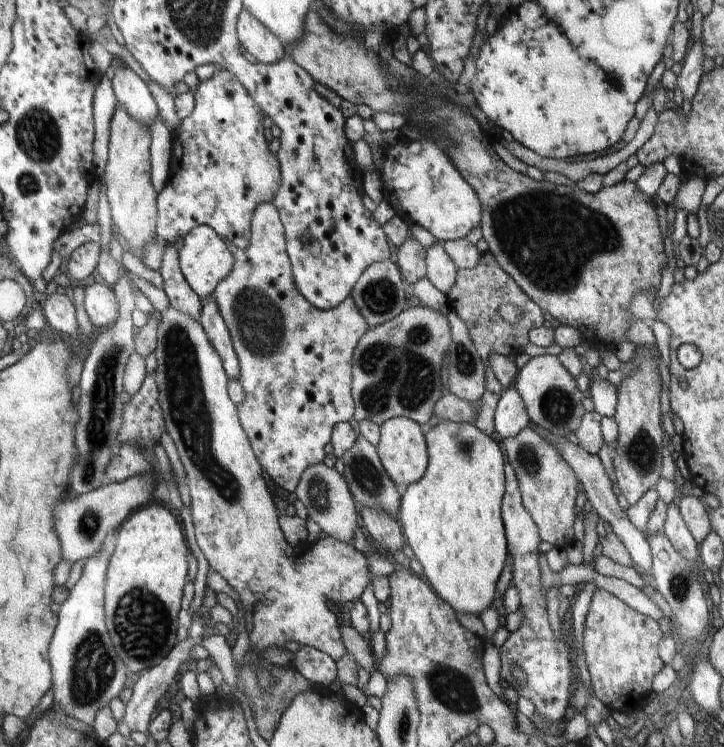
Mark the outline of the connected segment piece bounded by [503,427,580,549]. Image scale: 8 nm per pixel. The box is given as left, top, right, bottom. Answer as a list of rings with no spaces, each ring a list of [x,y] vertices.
[[[530,427],[523,428],[514,438],[503,440],[506,458],[515,470],[524,508],[539,530],[542,542],[565,549],[575,541],[573,529],[577,519],[575,500],[580,492],[576,474],[552,444]]]

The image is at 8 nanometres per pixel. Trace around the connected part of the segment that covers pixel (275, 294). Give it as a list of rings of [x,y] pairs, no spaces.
[[[272,203],[260,204],[254,211],[251,222],[251,237],[249,238],[248,246],[245,247],[244,250],[240,250],[237,246],[234,246],[228,238],[222,238],[222,240],[224,240],[228,250],[232,252],[232,256],[234,256],[236,262],[234,262],[234,268],[232,268],[232,272],[228,274],[228,278],[224,278],[222,282],[218,282],[218,286],[216,286],[210,298],[214,298],[214,302],[216,302],[216,306],[218,306],[218,314],[222,316],[224,324],[228,327],[234,352],[239,360],[239,381],[242,388],[244,388],[246,398],[244,398],[244,404],[242,404],[240,408],[237,408],[237,413],[244,432],[251,442],[252,450],[258,462],[260,462],[260,466],[262,466],[263,470],[268,472],[270,478],[272,478],[278,486],[282,486],[282,488],[288,490],[288,492],[294,492],[304,470],[306,470],[308,466],[322,463],[324,458],[326,458],[327,454],[324,453],[324,446],[331,442],[331,434],[334,426],[338,423],[354,423],[353,416],[355,406],[351,395],[351,360],[356,345],[360,342],[360,338],[366,334],[369,326],[366,324],[366,320],[362,318],[360,312],[358,312],[358,307],[354,300],[352,300],[352,297],[346,298],[342,304],[339,304],[336,308],[332,308],[330,312],[324,312],[319,308],[313,307],[312,304],[298,292],[286,250],[284,227],[282,226],[282,222],[280,222],[279,212]]]

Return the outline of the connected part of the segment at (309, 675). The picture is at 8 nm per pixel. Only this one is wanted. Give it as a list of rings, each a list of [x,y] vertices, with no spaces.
[[[301,645],[294,648],[294,666],[314,687],[328,688],[337,680],[337,664],[325,652]]]

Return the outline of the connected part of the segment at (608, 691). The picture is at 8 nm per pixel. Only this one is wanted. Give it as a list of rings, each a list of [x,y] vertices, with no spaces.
[[[604,589],[593,593],[586,621],[584,624],[584,654],[586,667],[590,674],[592,690],[598,700],[608,709],[618,710],[624,714],[643,708],[644,700],[649,691],[652,691],[654,676],[664,668],[664,663],[658,654],[658,644],[663,636],[659,624],[652,618],[632,610],[622,600],[612,596]]]

